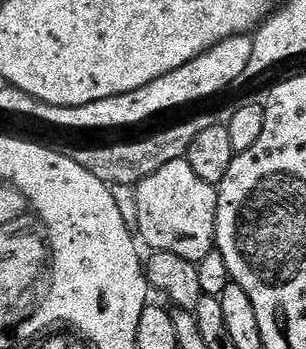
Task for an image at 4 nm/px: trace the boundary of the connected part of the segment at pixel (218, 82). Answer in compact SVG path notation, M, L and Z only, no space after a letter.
M252 36L232 37L221 41L203 55L191 59L183 67L171 71L171 75L163 75L147 83L147 87L130 93L121 93L118 97L99 99L95 103L83 103L83 107L77 107L77 131L125 129L128 125L139 124L140 121L149 121L168 109L177 109L180 105L193 105L204 97L213 97L220 89L225 89L245 77L247 63L251 63L252 50Z

